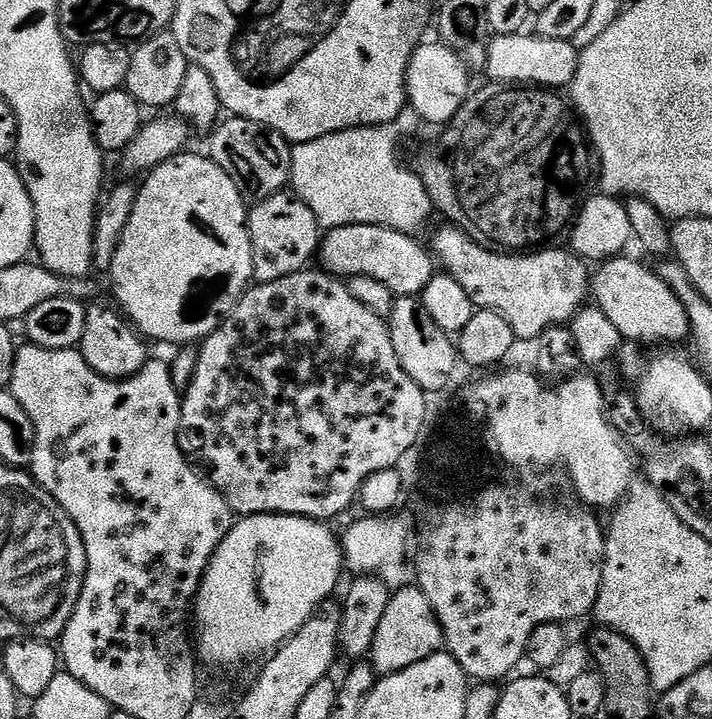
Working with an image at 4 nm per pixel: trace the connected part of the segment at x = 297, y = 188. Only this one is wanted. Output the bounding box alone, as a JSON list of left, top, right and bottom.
[290,106,434,236]

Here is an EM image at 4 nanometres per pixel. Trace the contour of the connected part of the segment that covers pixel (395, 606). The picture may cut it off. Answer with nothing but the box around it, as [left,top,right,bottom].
[370,586,445,677]

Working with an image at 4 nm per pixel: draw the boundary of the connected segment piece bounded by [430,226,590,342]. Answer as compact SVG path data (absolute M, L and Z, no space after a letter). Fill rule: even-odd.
M455 226L444 227L448 228L438 229L432 236L432 244L430 243L435 259L442 268L444 263L443 271L462 286L477 309L500 312L502 318L510 322L510 330L514 330L517 341L535 341L544 333L544 329L567 325L585 307L590 296L590 268L579 256L568 252L567 256L564 252L556 252L557 250L541 250L535 254L492 252L476 244L462 229Z

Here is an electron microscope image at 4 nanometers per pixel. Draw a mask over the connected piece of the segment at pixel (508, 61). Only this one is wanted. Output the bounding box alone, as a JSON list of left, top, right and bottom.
[486,34,580,90]

